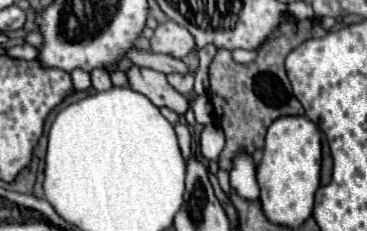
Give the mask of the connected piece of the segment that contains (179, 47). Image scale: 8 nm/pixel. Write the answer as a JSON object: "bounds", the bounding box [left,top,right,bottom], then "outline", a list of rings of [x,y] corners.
{"bounds":[151,21,195,59],"outline":[[[175,21],[159,23],[151,37],[153,53],[165,53],[175,59],[183,59],[193,51],[193,47],[195,47],[195,37]]]}

